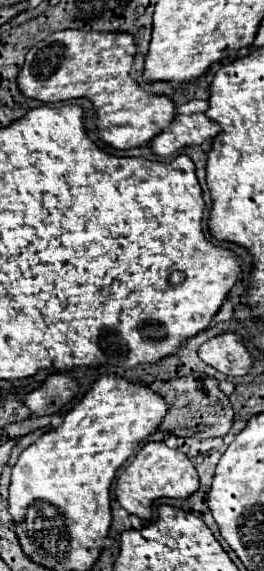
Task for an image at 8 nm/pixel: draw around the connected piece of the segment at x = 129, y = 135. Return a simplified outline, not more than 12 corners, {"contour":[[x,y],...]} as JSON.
{"contour":[[56,32],[28,52],[18,88],[86,98],[116,150],[168,128],[174,102],[130,76],[134,36]]}

